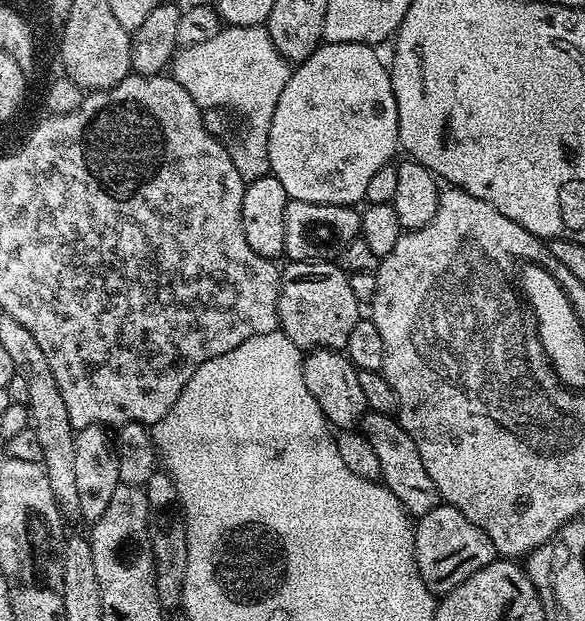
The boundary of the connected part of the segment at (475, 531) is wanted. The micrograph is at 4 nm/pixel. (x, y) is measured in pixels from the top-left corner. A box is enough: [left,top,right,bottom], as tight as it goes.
[415,505,497,597]

